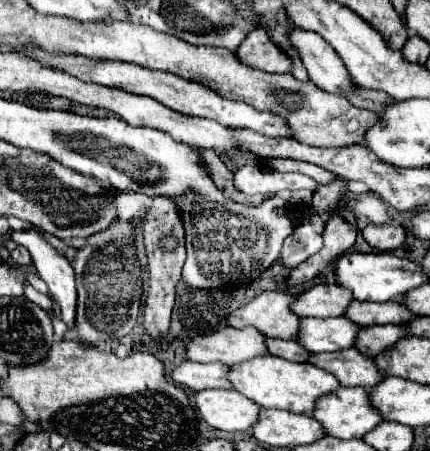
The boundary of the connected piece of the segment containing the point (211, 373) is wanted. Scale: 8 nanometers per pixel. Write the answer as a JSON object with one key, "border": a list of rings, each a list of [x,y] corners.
{"border":[[[187,360],[179,368],[173,370],[175,384],[181,384],[185,388],[191,388],[195,392],[199,390],[213,390],[213,388],[233,388],[229,384],[229,366],[225,364],[201,364]]]}

